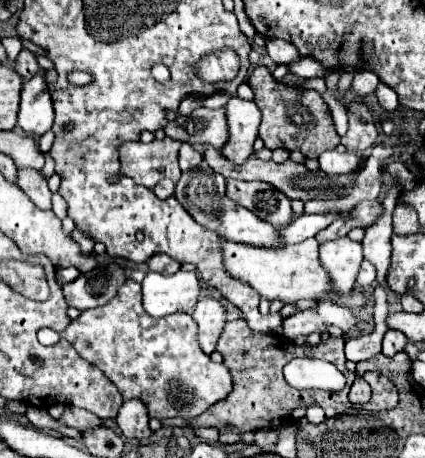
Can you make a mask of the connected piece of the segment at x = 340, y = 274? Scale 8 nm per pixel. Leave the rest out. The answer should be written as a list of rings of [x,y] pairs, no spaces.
[[[338,238],[336,242],[324,242],[320,246],[320,260],[330,272],[336,292],[350,292],[356,282],[360,264],[364,260],[362,244],[350,238]]]

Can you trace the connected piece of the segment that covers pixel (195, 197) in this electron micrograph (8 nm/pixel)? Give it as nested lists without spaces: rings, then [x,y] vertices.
[[[206,162],[198,164],[190,172],[182,172],[176,190],[174,190],[176,200],[186,208],[186,212],[202,226],[222,234],[222,238],[232,240],[232,242],[244,242],[244,244],[254,244],[254,246],[284,246],[278,240],[276,228],[258,216],[254,216],[250,210],[238,206],[226,196],[226,180],[222,174],[216,174]]]

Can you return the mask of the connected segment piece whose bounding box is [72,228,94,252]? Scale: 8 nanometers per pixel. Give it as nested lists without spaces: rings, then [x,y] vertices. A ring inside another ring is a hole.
[[[74,228],[72,236],[74,236],[74,240],[80,244],[82,252],[88,252],[88,250],[92,250],[92,248],[94,248],[94,240],[92,240],[86,232],[82,232],[80,228]]]

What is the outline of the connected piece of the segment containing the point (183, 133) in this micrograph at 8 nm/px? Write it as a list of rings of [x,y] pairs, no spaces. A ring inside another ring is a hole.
[[[196,108],[190,116],[178,116],[164,128],[166,136],[172,140],[188,144],[212,144],[216,150],[228,142],[228,124],[224,108],[208,110]]]

